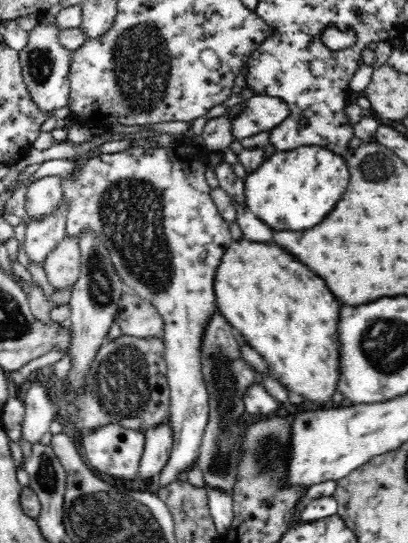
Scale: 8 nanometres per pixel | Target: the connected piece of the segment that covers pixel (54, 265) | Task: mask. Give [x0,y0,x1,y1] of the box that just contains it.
[44,234,80,290]

